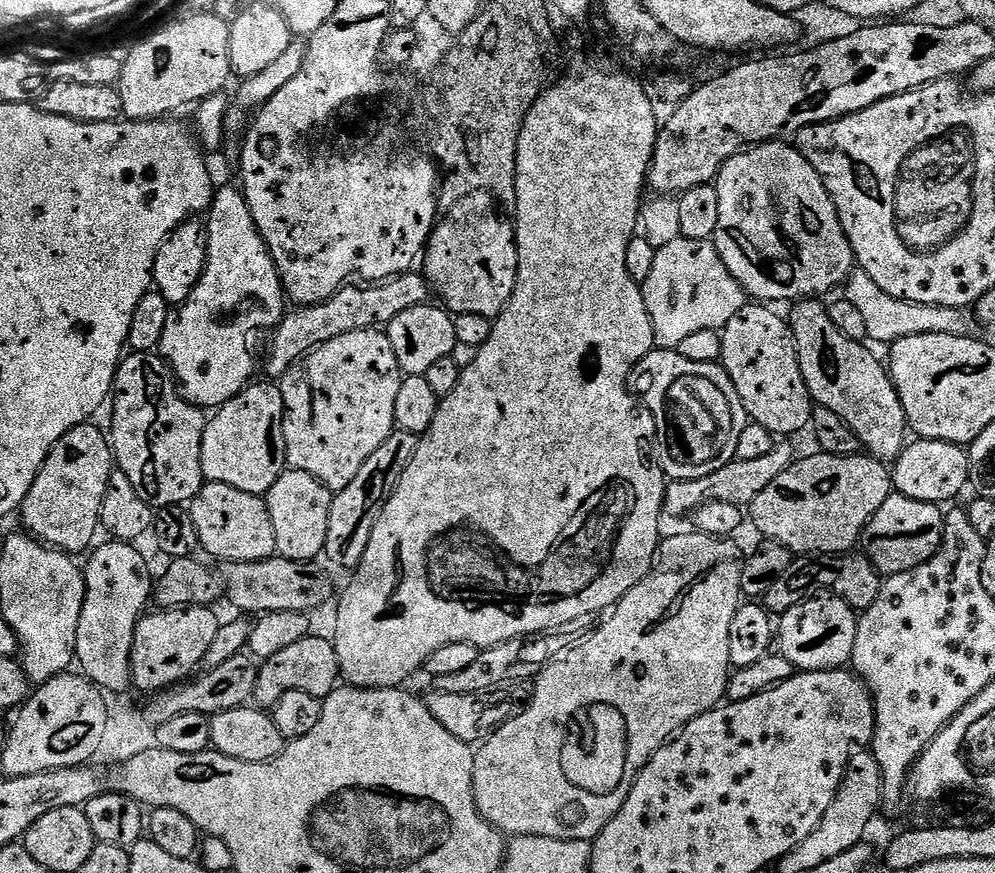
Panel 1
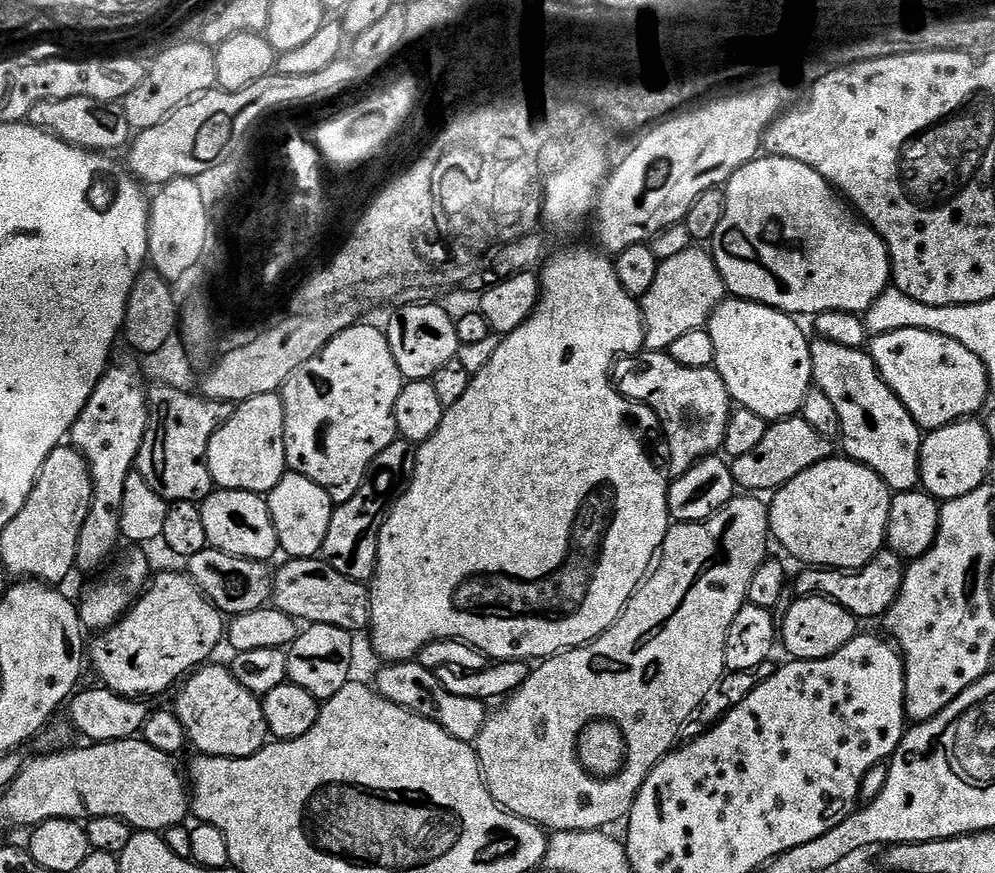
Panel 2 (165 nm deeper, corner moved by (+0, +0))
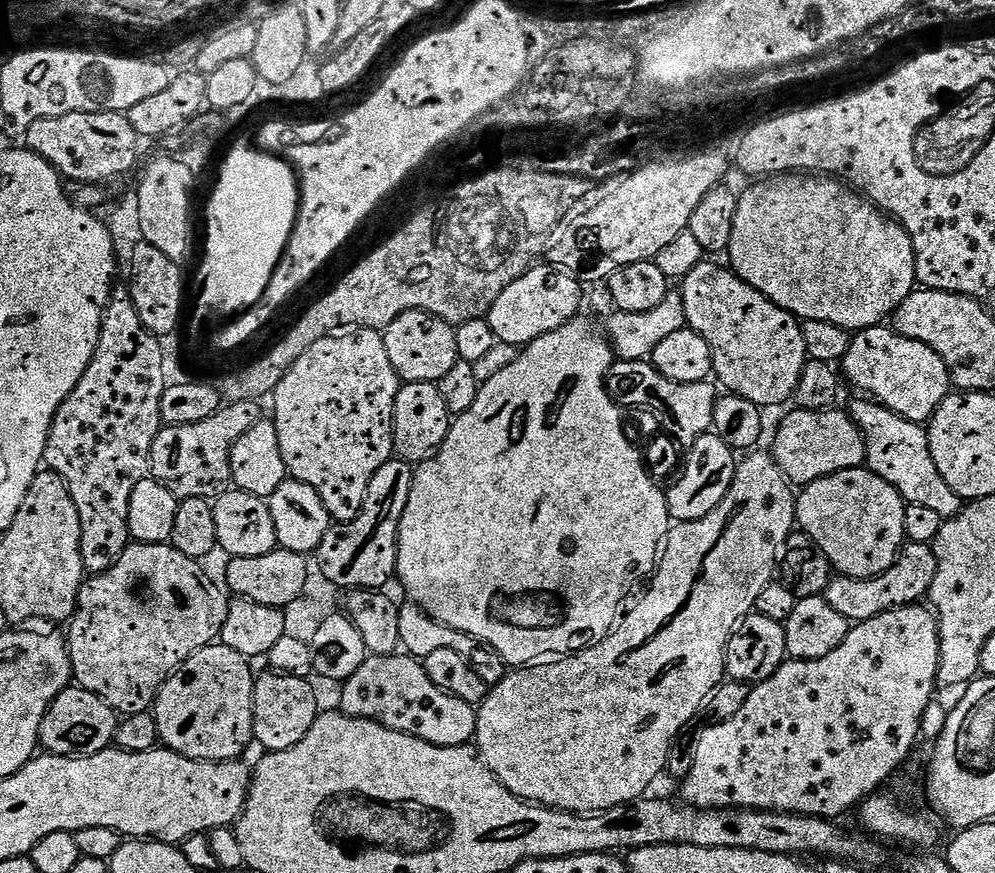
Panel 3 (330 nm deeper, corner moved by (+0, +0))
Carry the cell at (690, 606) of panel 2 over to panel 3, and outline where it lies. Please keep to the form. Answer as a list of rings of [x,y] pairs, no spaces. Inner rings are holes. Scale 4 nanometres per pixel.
[[[753,451],[739,461],[734,474],[734,482],[722,498],[722,502],[706,518],[685,520],[677,523],[669,531],[662,546],[662,553],[654,575],[651,577],[652,585],[644,598],[619,621],[619,624],[609,633],[600,644],[593,645],[582,652],[555,659],[553,662],[540,662],[533,666],[522,666],[517,670],[509,671],[502,682],[491,685],[488,697],[478,705],[476,714],[476,734],[474,747],[480,757],[490,766],[502,786],[510,790],[518,798],[531,800],[534,804],[542,804],[546,808],[557,808],[560,812],[575,812],[577,814],[603,814],[623,804],[633,804],[645,795],[644,792],[656,779],[665,775],[668,766],[668,755],[672,753],[680,731],[695,718],[701,715],[702,709],[707,705],[711,695],[720,687],[725,679],[724,655],[732,637],[732,631],[740,625],[740,621],[751,616],[758,594],[766,590],[768,584],[773,583],[778,572],[778,557],[784,547],[786,538],[792,535],[797,527],[796,498],[797,493],[793,485],[789,484],[784,472],[778,467],[775,460],[767,451]]]

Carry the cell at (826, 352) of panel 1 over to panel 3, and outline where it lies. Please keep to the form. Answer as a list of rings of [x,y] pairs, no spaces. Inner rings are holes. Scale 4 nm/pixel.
[[[871,398],[856,399],[860,400],[853,402],[850,415],[864,436],[868,471],[890,482],[890,486],[894,486],[894,490],[898,490],[898,494],[904,499],[905,505],[926,506],[945,521],[951,516],[957,516],[962,507],[961,498],[954,494],[954,490],[950,490],[950,486],[946,486],[946,478],[942,478],[942,474],[938,474],[938,466],[934,466],[927,427],[894,414],[894,410]]]

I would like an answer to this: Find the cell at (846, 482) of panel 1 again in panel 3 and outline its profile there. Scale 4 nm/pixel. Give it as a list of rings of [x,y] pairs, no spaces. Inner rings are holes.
[[[867,467],[842,470],[833,476],[818,478],[818,482],[803,485],[796,498],[796,522],[799,531],[805,532],[826,554],[833,569],[841,576],[869,580],[878,574],[886,574],[900,558],[900,549],[906,543],[904,534],[904,499],[878,474],[869,472]]]

